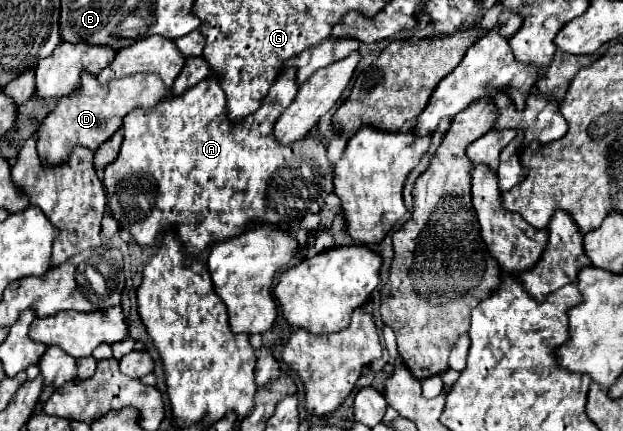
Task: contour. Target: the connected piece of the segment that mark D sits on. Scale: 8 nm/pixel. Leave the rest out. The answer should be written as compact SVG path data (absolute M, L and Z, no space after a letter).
M83 71L77 91L73 91L67 97L61 97L57 107L45 117L37 141L39 155L49 159L51 163L61 163L67 159L69 151L75 145L83 145L95 151L123 125L123 117L131 109L155 107L155 103L159 103L169 95L171 89L165 87L165 83L161 83L161 79L153 73L137 73L137 75L113 79L109 83L99 83L95 75Z

